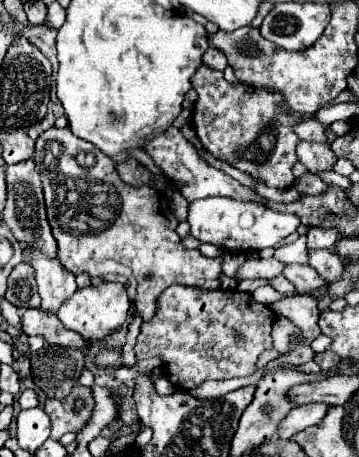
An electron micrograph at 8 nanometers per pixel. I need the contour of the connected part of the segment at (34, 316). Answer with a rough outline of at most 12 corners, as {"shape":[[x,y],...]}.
{"shape":[[28,308],[22,330],[48,344],[88,350],[90,342],[66,330],[56,314]]}

